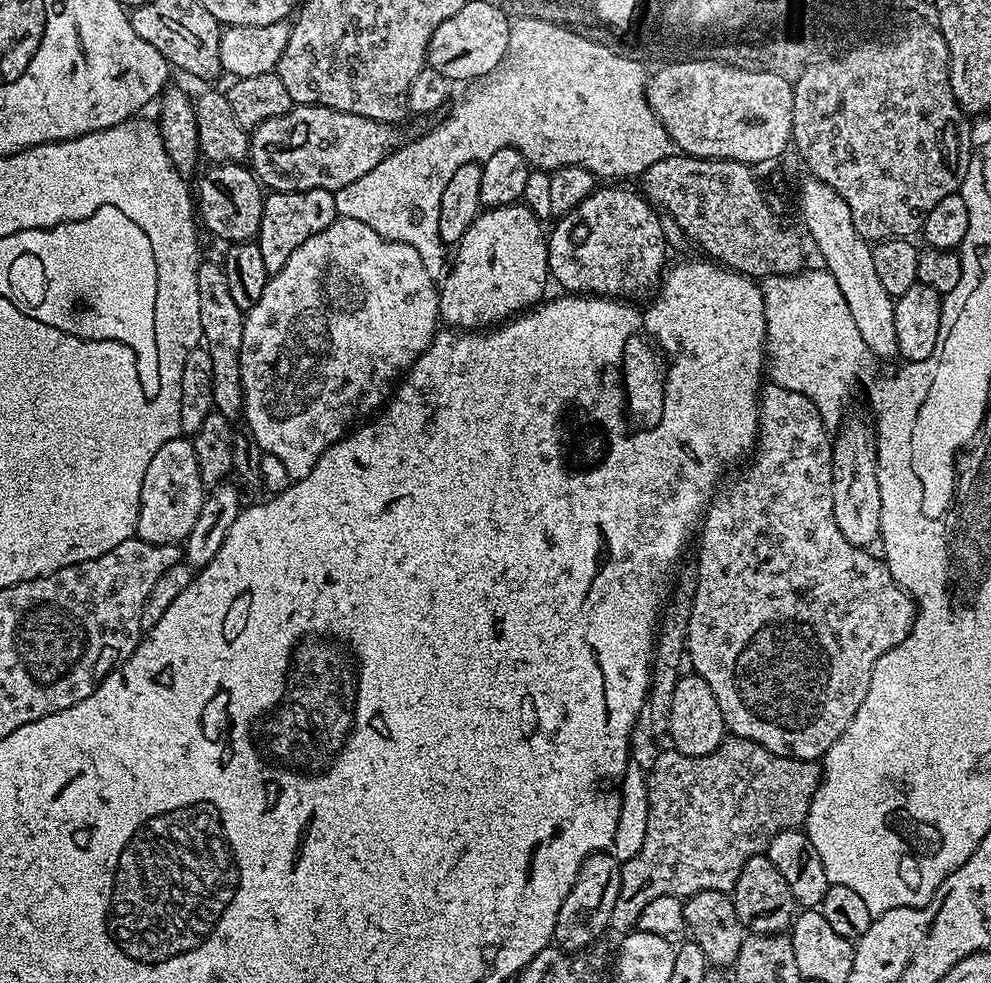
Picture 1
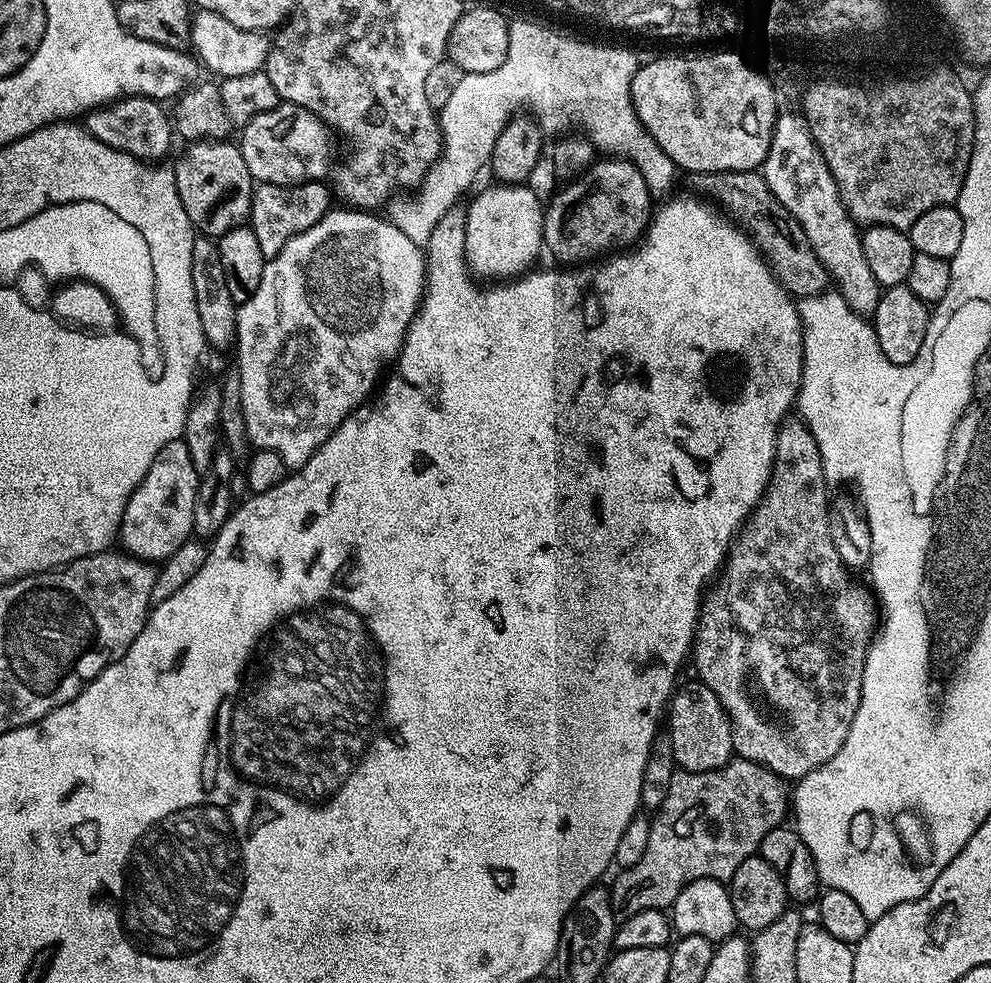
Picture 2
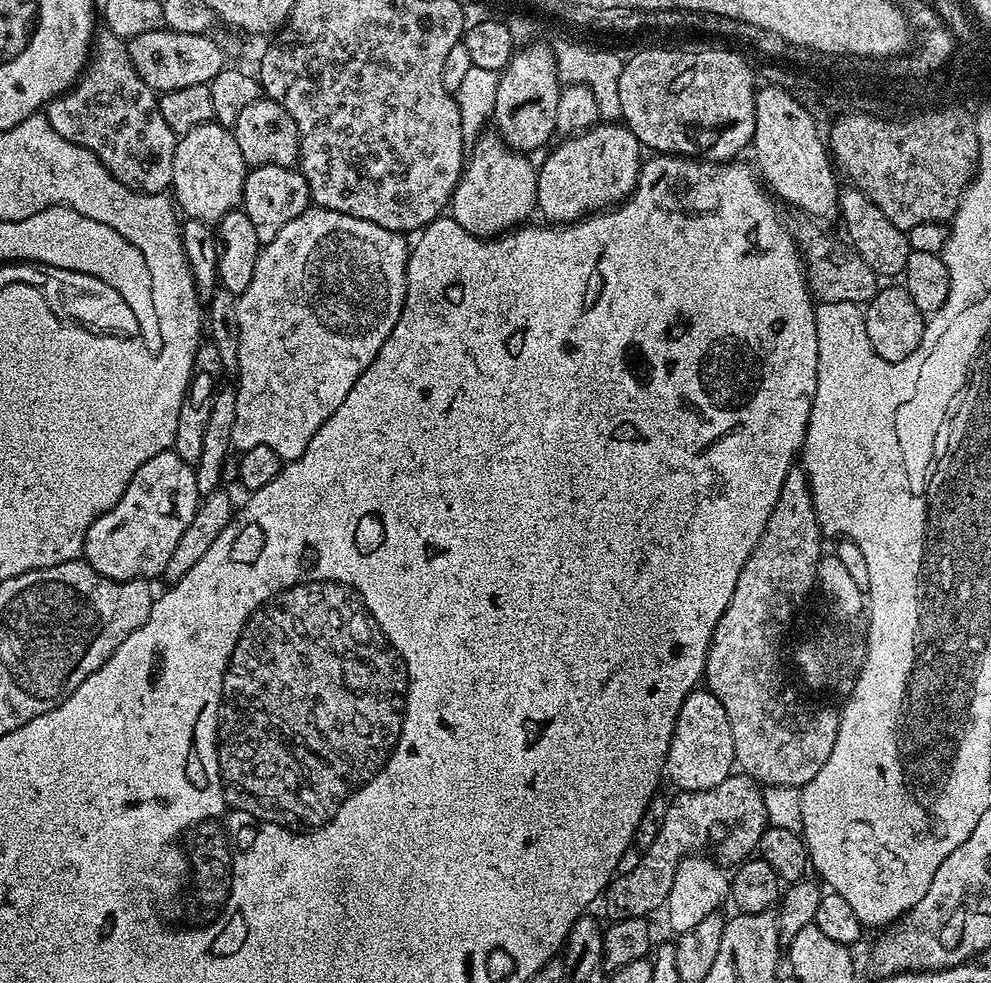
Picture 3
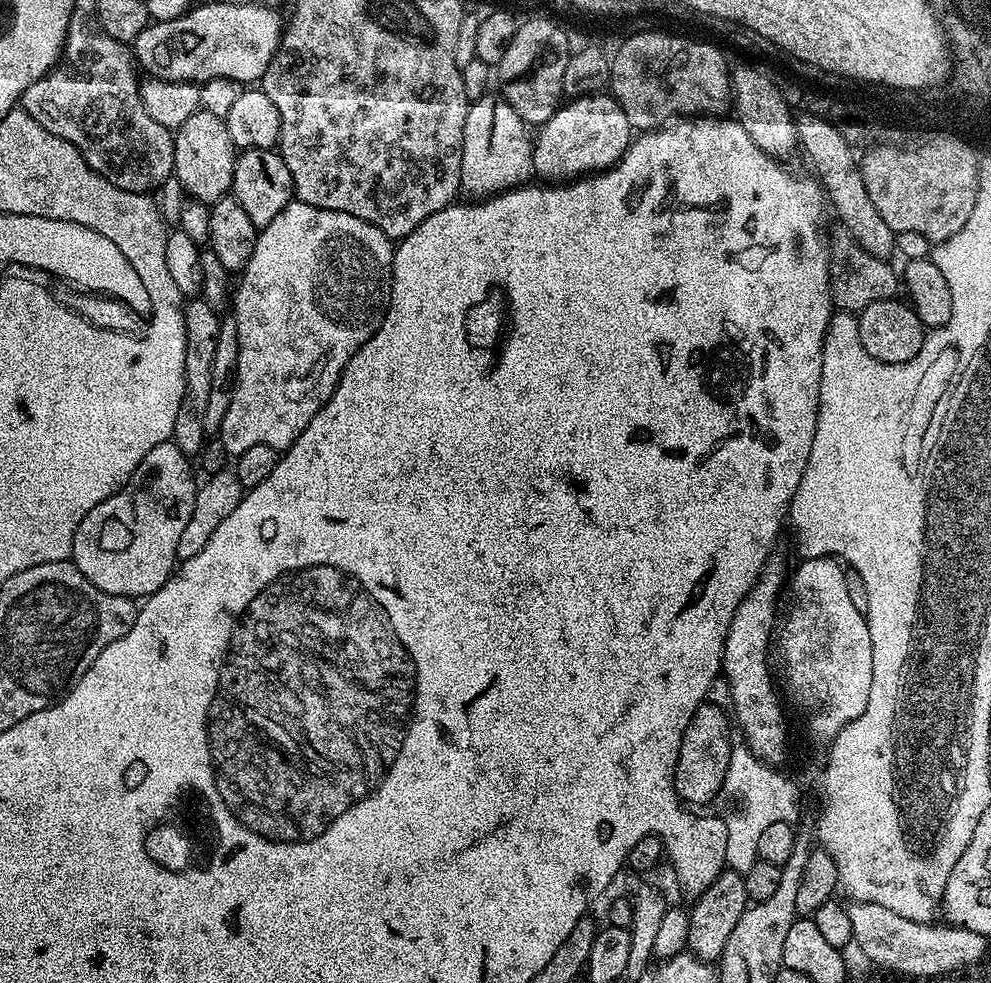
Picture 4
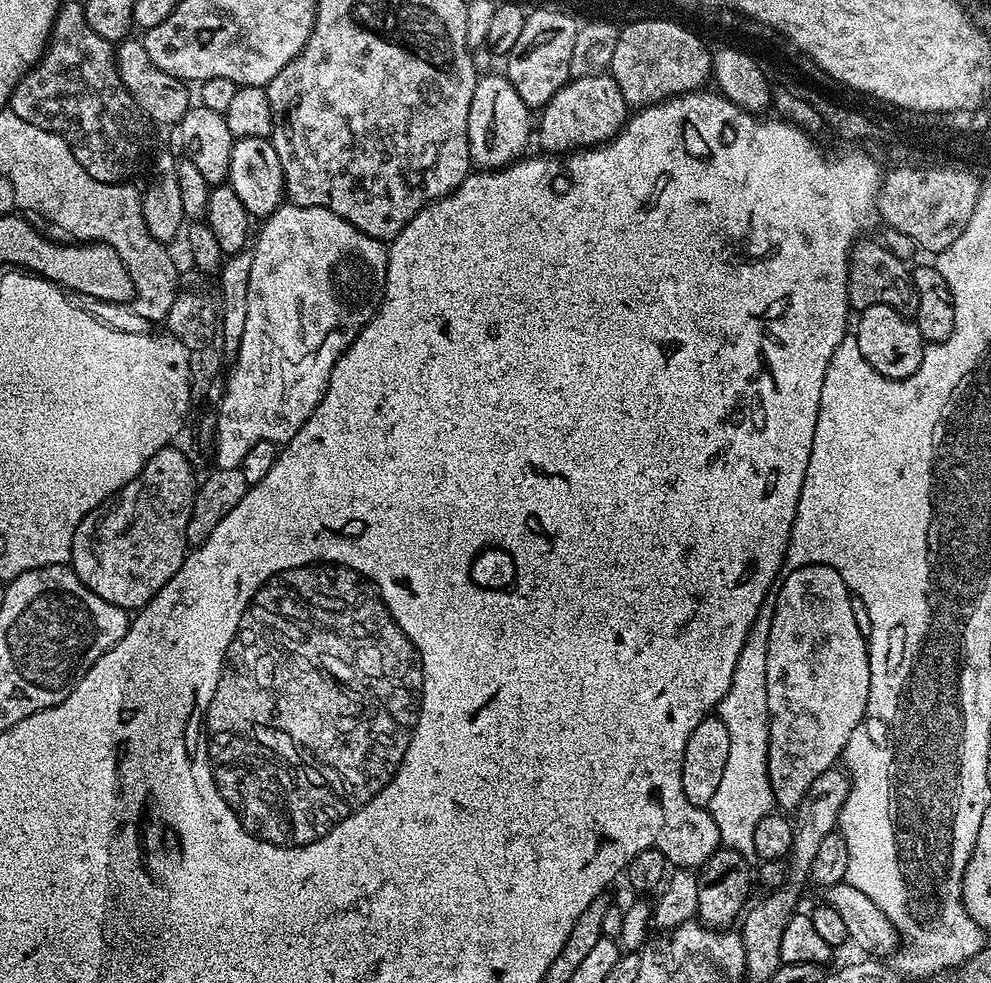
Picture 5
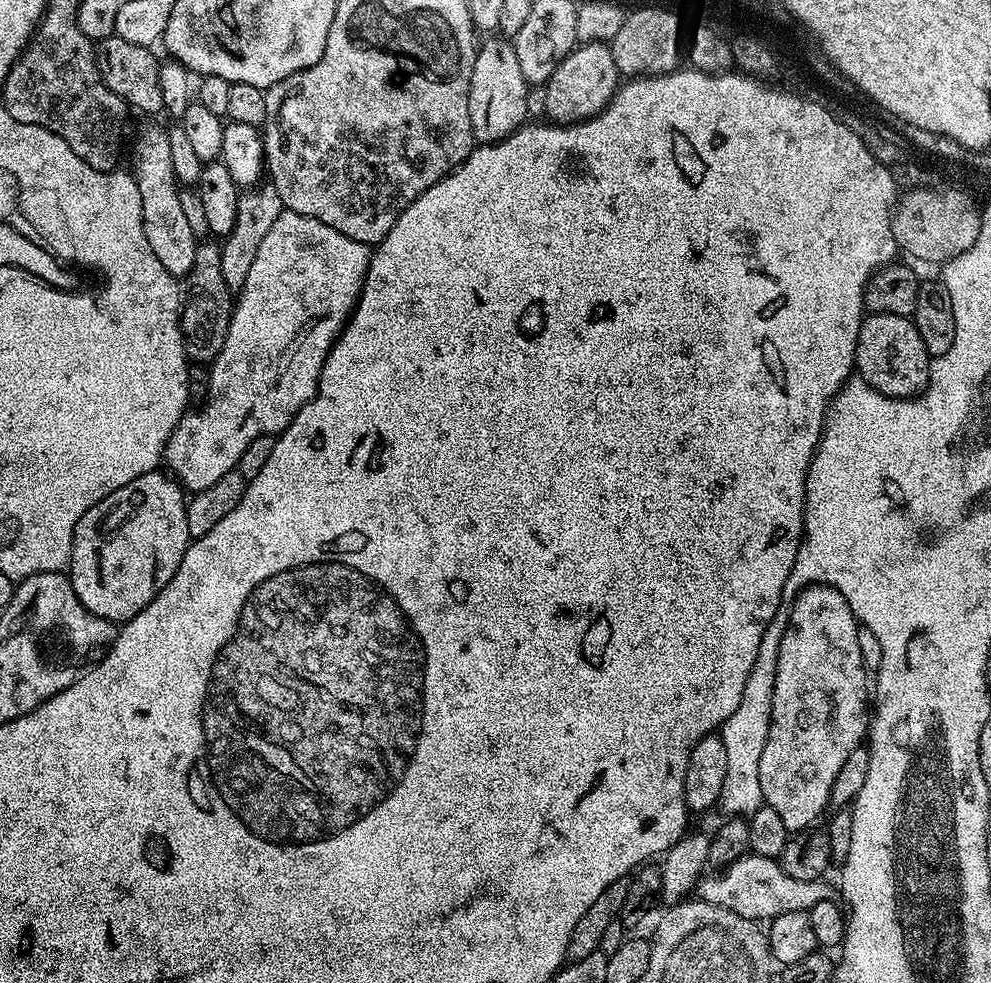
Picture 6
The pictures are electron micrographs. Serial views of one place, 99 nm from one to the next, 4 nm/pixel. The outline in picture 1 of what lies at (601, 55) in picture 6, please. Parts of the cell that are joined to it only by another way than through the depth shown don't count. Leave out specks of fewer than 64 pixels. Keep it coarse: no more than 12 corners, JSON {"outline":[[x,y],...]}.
{"outline":[[597,187],[550,228],[568,294],[635,301],[659,289],[661,213]]}

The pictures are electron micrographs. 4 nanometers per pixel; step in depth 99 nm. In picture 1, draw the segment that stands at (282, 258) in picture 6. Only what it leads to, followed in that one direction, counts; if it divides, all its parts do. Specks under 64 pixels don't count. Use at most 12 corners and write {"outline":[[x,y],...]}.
{"outline":[[345,216],[244,318],[242,416],[293,481],[438,331],[418,250]]}

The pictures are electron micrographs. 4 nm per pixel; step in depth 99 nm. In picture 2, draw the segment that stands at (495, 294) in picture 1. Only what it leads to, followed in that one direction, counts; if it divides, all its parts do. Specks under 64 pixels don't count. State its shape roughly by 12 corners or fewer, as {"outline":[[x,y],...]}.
{"outline":[[492,182],[464,217],[473,277],[507,282],[544,248],[527,183]]}

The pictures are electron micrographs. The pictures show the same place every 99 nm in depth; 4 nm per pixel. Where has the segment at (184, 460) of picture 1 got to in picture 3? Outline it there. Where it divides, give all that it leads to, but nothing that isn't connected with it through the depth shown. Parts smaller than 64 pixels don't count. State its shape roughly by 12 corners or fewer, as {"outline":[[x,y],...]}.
{"outline":[[175,450],[138,466],[83,559],[163,577],[202,493]]}

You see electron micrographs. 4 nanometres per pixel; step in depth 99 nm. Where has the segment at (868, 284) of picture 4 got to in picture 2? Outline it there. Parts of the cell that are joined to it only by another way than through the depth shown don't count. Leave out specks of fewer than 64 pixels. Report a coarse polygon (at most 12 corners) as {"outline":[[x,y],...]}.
{"outline":[[759,171],[701,172],[793,297],[829,287],[798,218]]}

